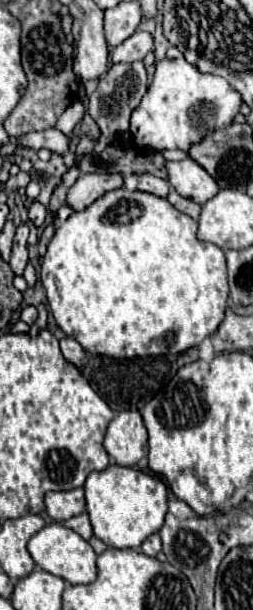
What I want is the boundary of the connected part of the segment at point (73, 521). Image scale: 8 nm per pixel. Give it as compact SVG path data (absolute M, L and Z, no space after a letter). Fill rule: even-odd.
M83 511L83 513L79 513L79 515L75 515L75 517L67 519L67 521L63 521L63 525L65 525L65 527L69 527L69 529L73 529L75 533L79 533L83 539L89 539L89 537L93 535L87 511Z

